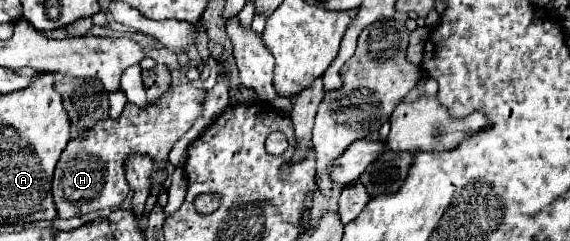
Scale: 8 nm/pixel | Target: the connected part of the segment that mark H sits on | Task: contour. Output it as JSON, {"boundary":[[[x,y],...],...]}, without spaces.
{"boundary":[[[181,85],[169,89],[159,103],[137,107],[127,103],[117,119],[105,119],[91,129],[71,139],[55,167],[53,175],[53,199],[61,219],[83,217],[91,211],[119,207],[129,195],[131,187],[125,179],[125,161],[129,155],[149,155],[153,159],[153,183],[167,179],[167,155],[175,141],[189,131],[193,121],[201,115],[205,91],[193,85]]]}

